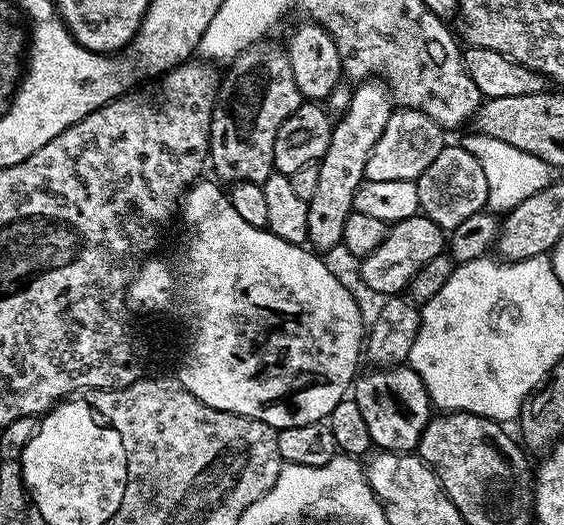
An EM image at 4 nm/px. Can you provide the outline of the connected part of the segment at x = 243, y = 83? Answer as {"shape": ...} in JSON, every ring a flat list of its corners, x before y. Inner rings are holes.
{"shape":[[270,39,245,49,227,69,230,70,221,78,218,103,214,106,214,118,210,124,208,165,211,170,214,168,213,176,219,182,251,181,261,186,275,172,272,147,276,147,276,131,280,131,280,123,284,123,284,119,288,119,288,115,292,115,296,107,303,105,304,98,297,90,296,80,292,75,292,63,285,48,281,44,273,45]]}

